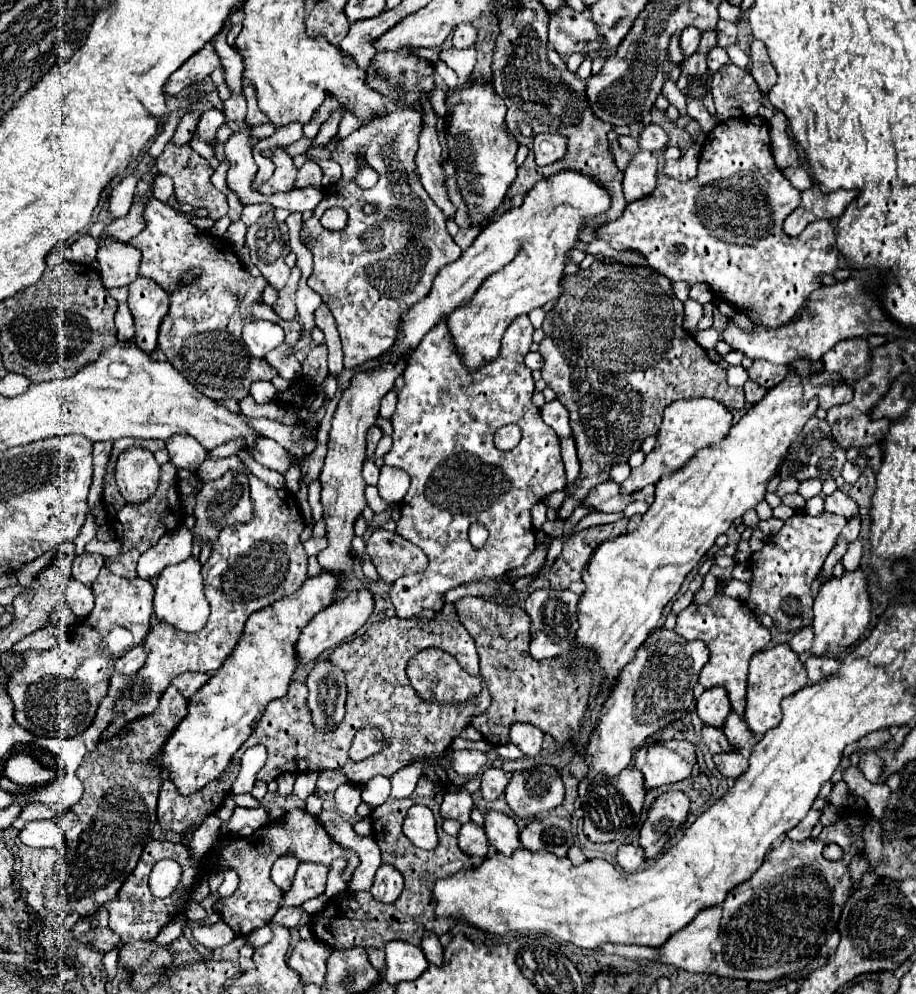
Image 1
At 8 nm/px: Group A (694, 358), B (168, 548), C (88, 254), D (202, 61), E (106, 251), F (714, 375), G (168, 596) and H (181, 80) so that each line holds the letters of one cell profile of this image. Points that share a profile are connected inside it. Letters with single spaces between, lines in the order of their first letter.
A F
B
C
D H
E
G

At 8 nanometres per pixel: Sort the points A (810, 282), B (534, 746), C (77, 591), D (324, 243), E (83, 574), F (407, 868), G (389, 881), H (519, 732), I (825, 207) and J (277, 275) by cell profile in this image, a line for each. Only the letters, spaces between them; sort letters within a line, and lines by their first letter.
A
B H
C
D
E
F
G
I
J

